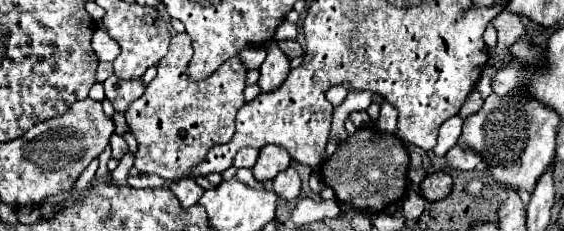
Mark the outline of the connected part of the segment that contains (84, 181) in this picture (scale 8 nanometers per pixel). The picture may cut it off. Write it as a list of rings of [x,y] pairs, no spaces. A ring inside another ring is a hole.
[[[99,160],[91,162],[89,168],[85,168],[85,172],[79,176],[79,180],[75,182],[75,194],[81,194],[83,190],[87,190],[95,178],[95,172],[97,172],[97,166],[99,166]]]

